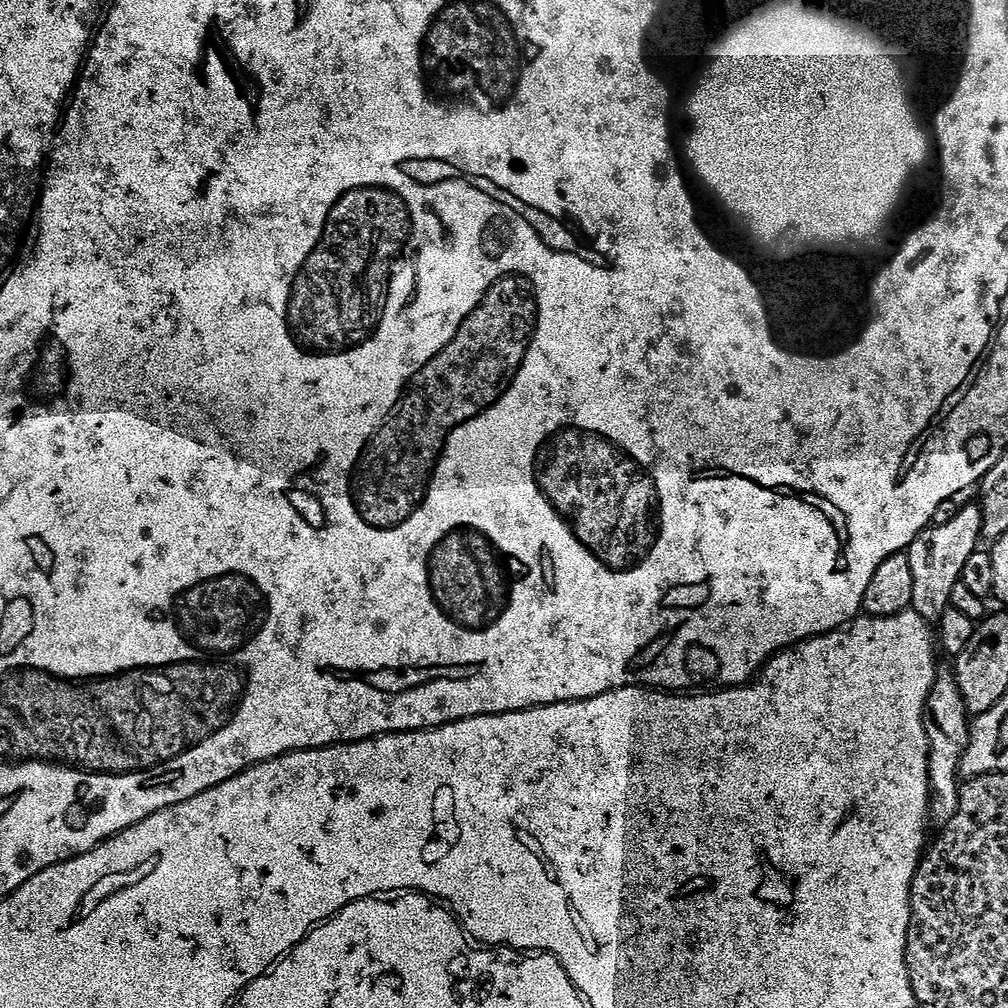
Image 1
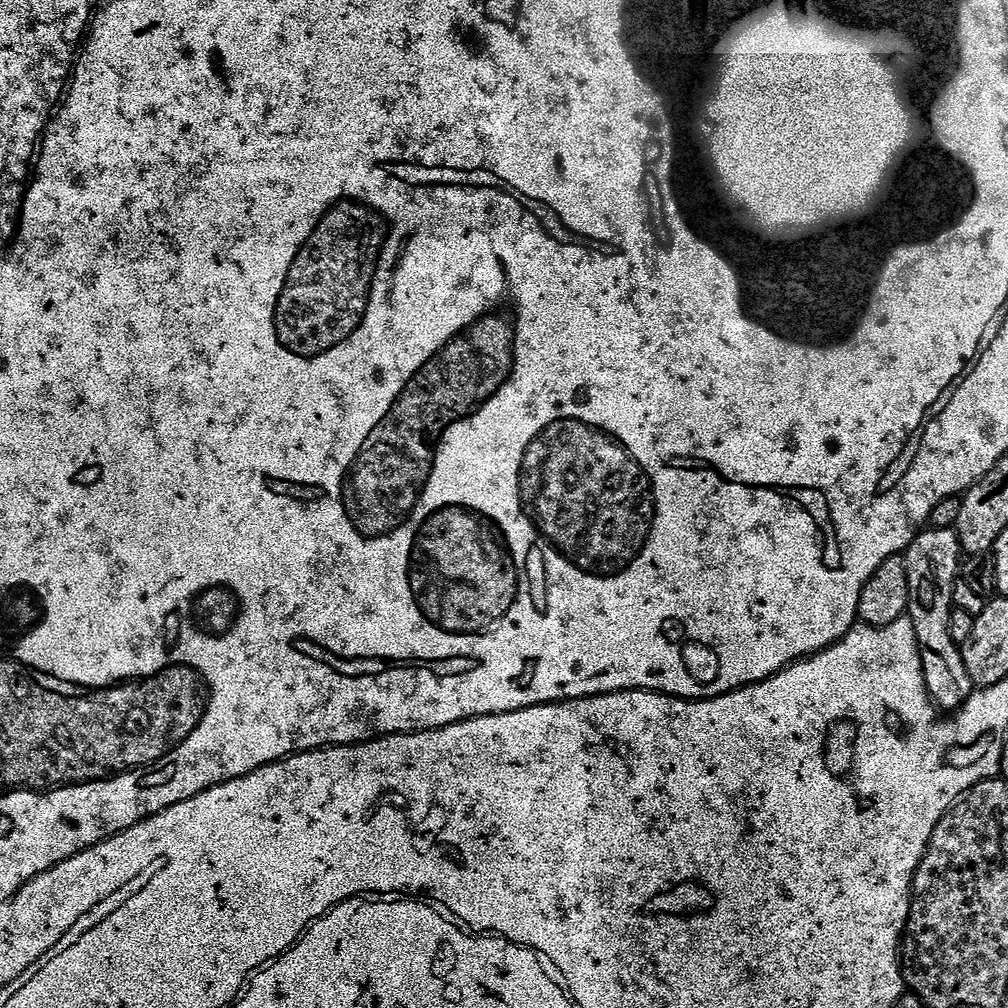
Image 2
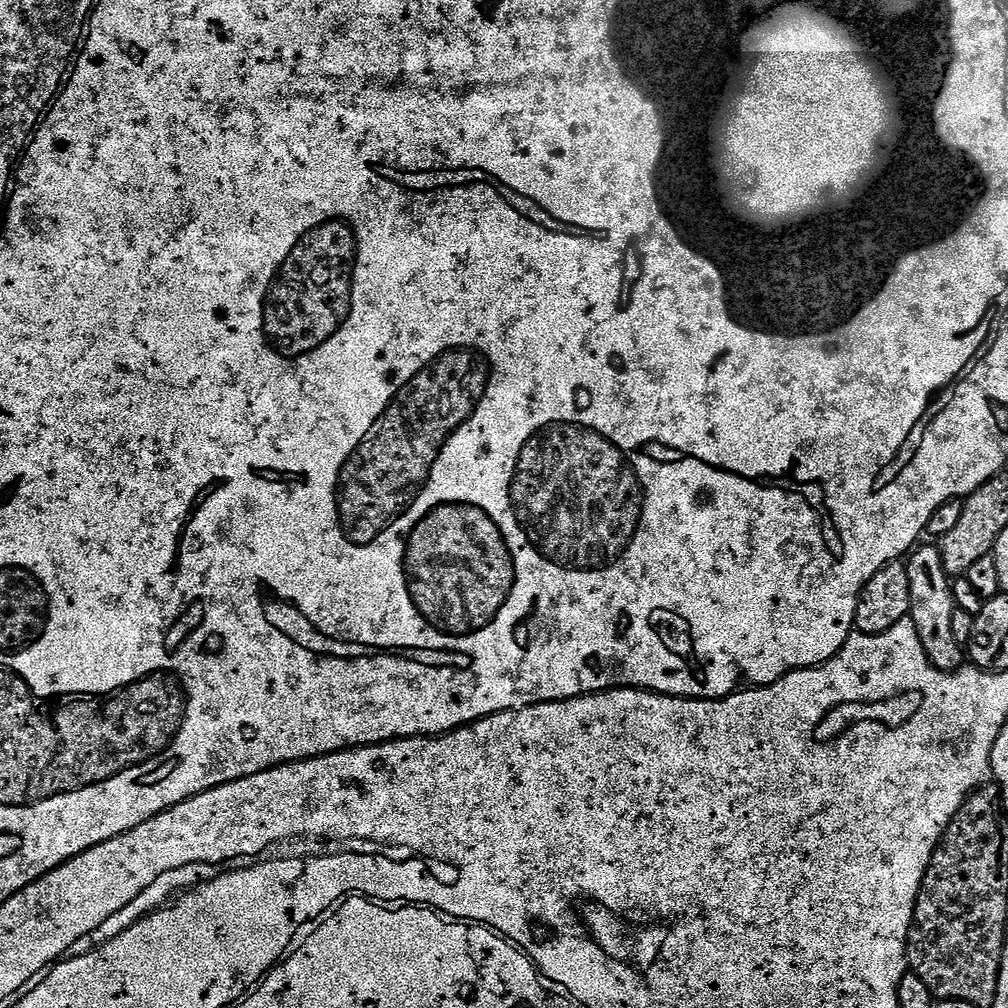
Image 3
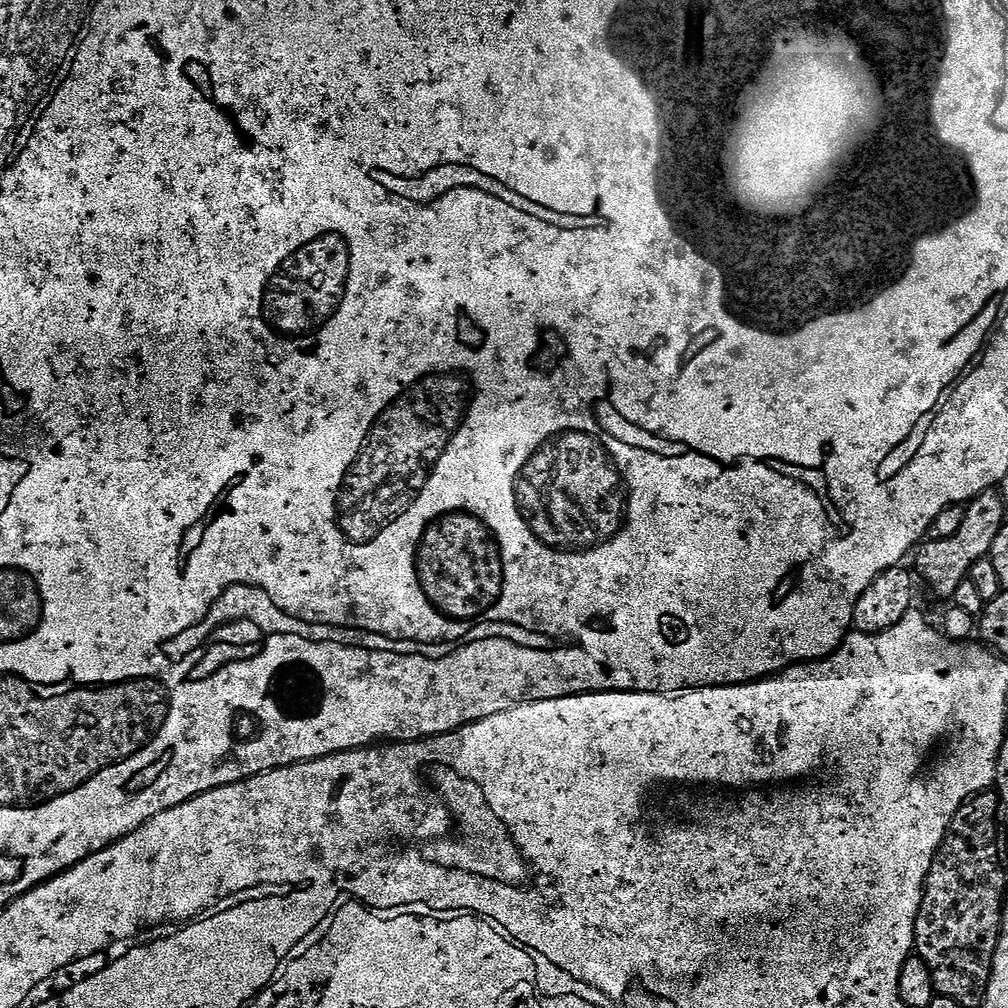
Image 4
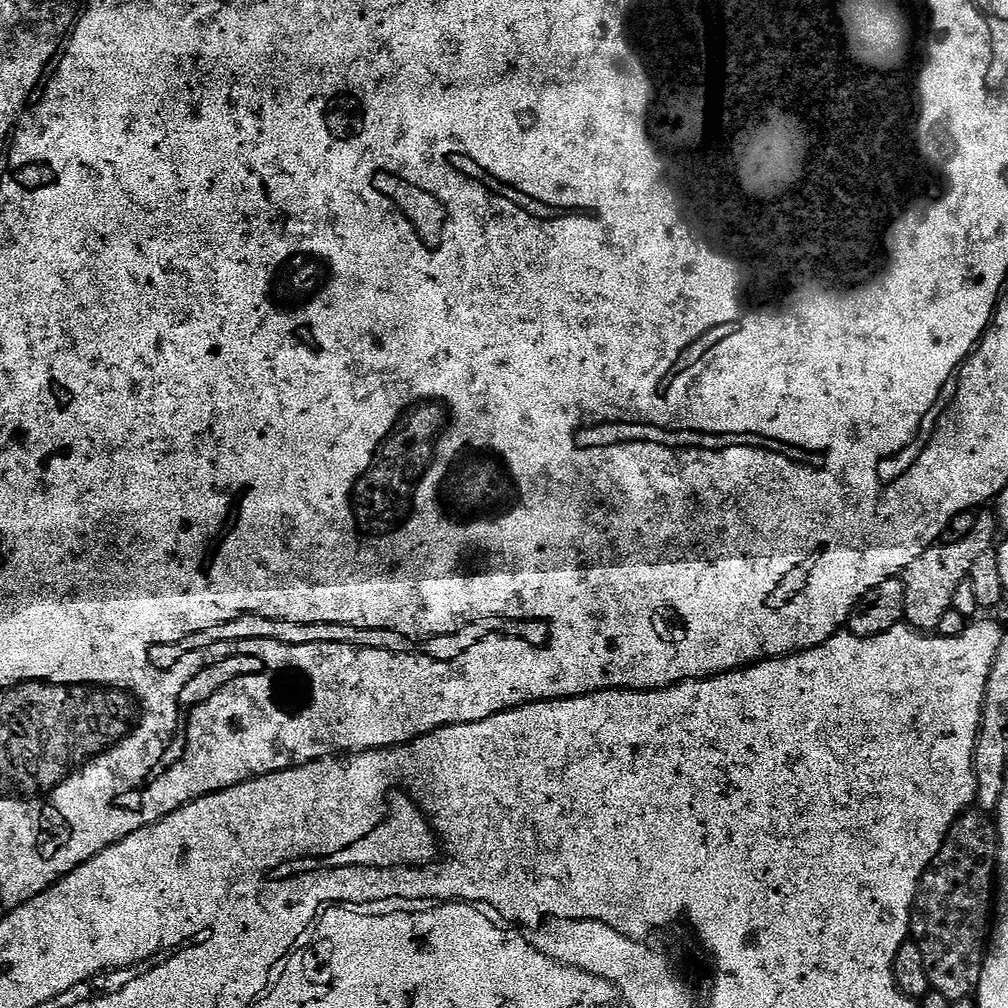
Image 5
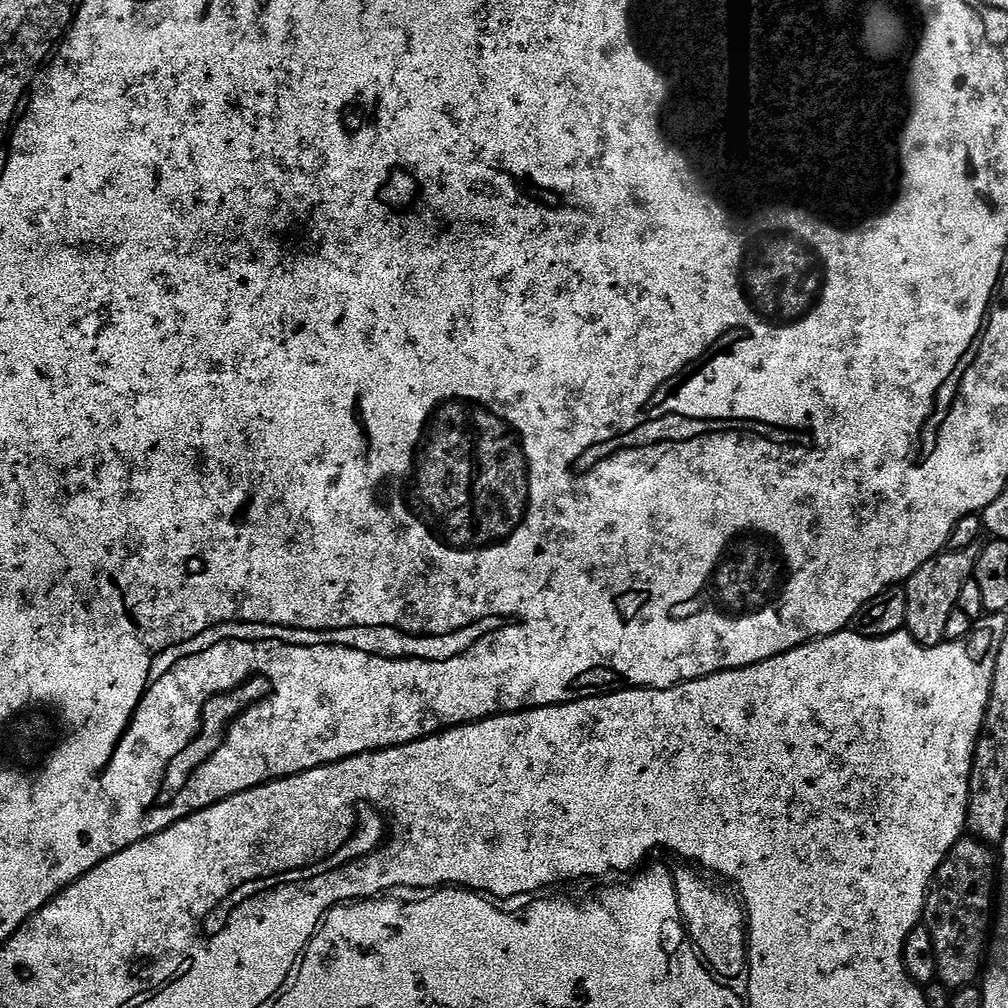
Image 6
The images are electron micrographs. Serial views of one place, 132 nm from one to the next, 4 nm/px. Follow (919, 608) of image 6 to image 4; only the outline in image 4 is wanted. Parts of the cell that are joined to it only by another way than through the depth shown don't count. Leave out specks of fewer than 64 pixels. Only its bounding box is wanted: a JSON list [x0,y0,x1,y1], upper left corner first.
[915,488,1005,598]

